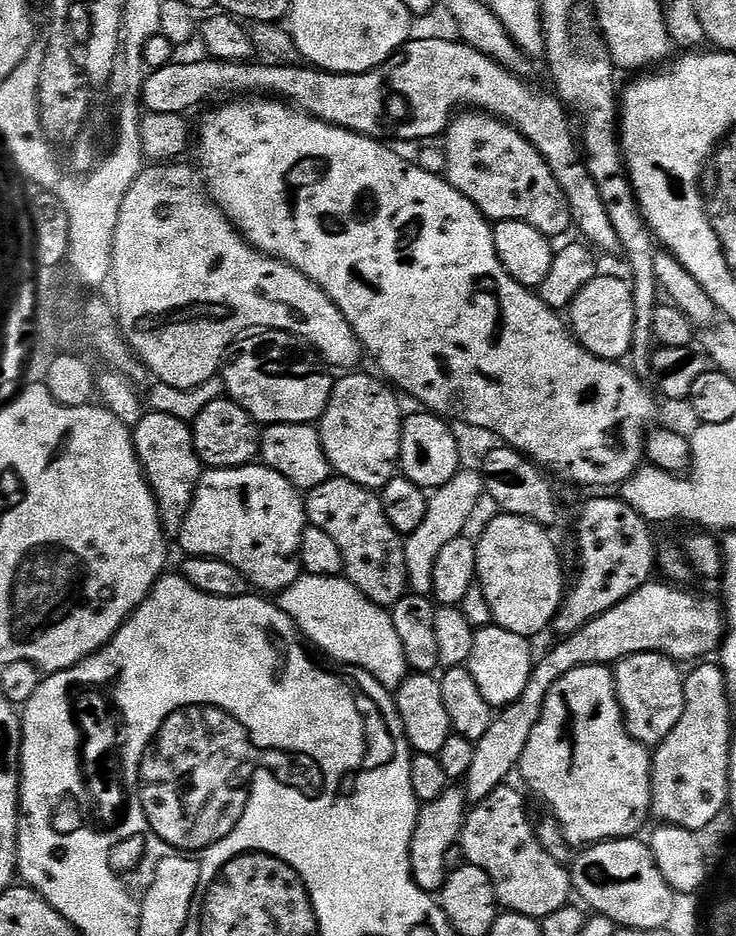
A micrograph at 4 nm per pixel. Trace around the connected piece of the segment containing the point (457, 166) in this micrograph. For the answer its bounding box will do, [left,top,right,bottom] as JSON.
[443,110,570,238]

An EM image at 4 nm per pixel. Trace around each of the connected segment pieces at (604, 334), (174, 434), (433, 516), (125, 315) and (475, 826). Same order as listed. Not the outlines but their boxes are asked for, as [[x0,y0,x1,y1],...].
[[566,274,633,362],[131,411,202,538],[402,471,485,594],[110,162,362,389],[458,786,574,918]]

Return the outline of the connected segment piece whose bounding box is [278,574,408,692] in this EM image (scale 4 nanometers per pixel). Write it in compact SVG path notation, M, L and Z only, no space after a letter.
M302 574L298 579L294 581L288 588L284 589L283 592L279 593L278 596L278 607L295 622L297 631L307 640L307 638L318 648L320 648L328 657L332 658L333 663L345 666L354 667L363 670L366 673L370 673L371 676L384 688L389 691L395 692L400 688L401 682L408 674L408 667L405 662L405 652L402 650L402 642L398 639L398 634L394 631L392 624L391 613L386 611L377 604L372 604L368 599L355 587L352 583L346 580L342 576L310 576Z

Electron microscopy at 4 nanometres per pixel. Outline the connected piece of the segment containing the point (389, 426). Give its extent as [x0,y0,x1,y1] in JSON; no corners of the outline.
[318,374,402,490]

